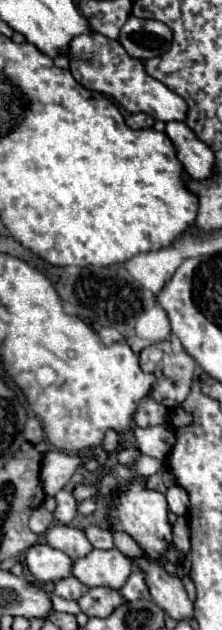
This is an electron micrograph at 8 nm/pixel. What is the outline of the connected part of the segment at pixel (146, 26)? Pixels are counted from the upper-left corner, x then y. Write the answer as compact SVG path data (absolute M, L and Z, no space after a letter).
M129 16L119 32L119 44L131 58L149 60L169 50L173 40L171 30L157 20L143 20Z

